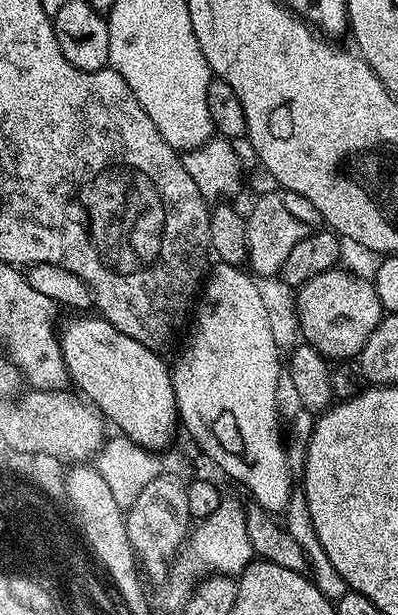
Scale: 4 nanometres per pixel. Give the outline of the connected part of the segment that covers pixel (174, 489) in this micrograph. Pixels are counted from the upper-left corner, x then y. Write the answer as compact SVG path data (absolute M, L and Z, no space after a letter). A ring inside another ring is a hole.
M162 476L151 480L136 497L135 502L124 511L126 534L133 545L136 561L140 568L142 566L149 574L168 575L171 570L171 559L178 553L179 547L190 533L191 517L187 508L185 489L186 483L180 477Z

